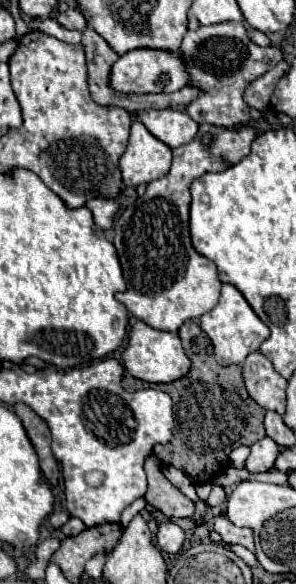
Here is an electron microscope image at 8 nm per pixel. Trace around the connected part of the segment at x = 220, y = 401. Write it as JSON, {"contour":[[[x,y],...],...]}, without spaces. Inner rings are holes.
{"contour":[[[189,319],[179,327],[183,349],[191,359],[191,369],[185,377],[153,385],[171,395],[175,403],[175,435],[171,443],[153,447],[161,463],[181,469],[195,485],[213,481],[215,473],[229,465],[229,453],[239,445],[253,445],[265,437],[263,417],[265,409],[259,407],[247,393],[241,377],[241,365],[221,367],[213,359],[213,345],[197,321]]]}

